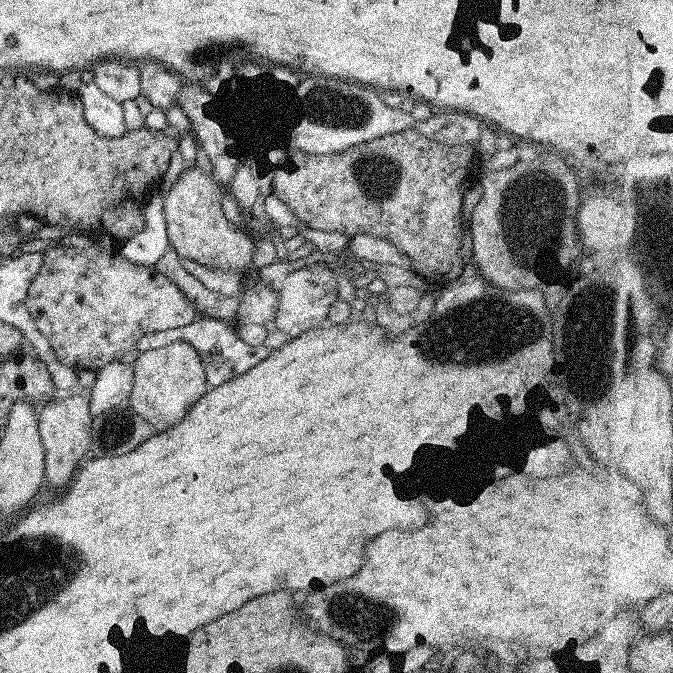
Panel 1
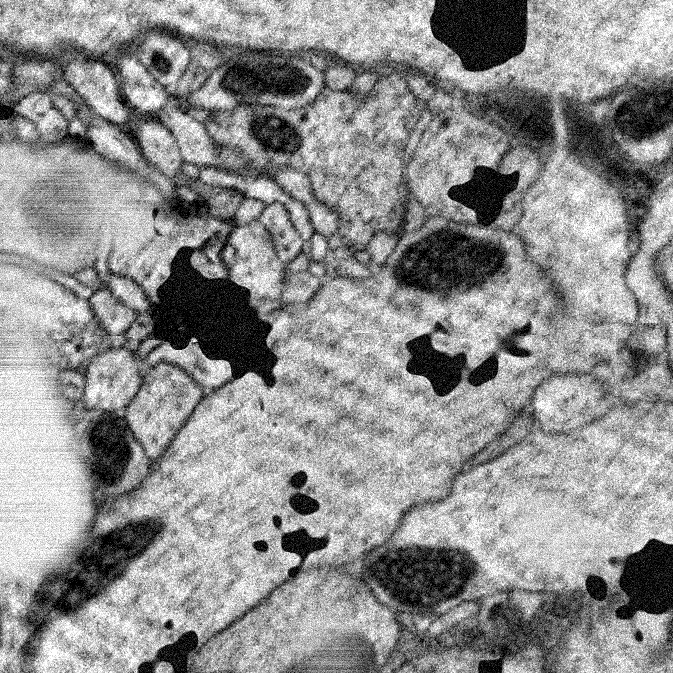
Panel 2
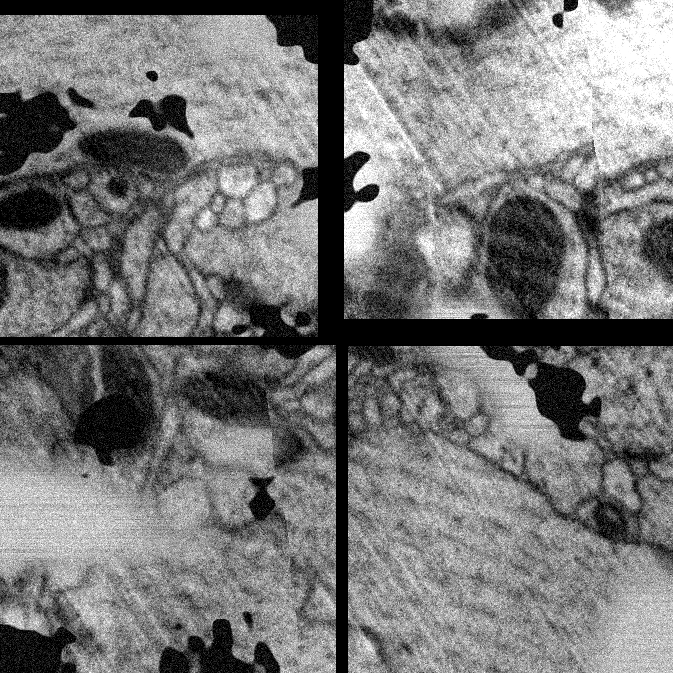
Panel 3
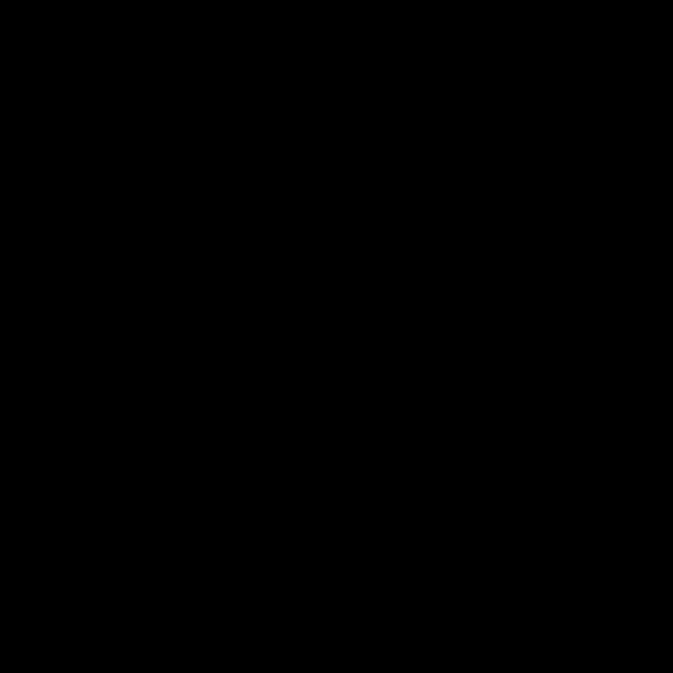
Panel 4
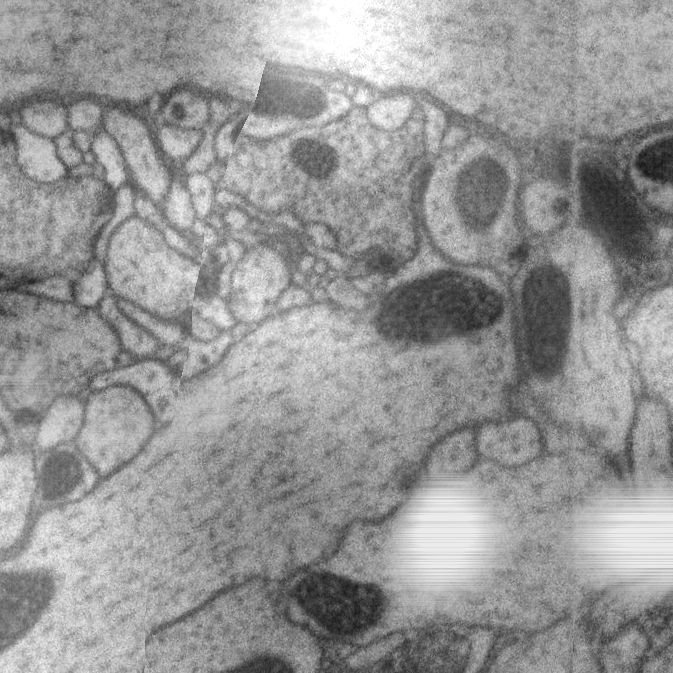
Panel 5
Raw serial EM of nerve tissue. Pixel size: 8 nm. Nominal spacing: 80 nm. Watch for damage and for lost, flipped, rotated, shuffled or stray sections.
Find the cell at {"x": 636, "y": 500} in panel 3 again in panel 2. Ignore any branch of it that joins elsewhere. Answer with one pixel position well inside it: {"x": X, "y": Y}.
{"x": 115, "y": 376}

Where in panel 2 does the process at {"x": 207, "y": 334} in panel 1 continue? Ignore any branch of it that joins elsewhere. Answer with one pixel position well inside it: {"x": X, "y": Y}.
{"x": 210, "y": 368}

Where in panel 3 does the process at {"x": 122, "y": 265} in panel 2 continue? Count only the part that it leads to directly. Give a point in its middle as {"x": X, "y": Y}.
{"x": 170, "y": 309}

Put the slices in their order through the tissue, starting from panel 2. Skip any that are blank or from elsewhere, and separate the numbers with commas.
2, 5, 1, 3

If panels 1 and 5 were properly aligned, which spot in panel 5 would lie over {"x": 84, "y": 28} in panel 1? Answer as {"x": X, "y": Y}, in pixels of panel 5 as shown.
{"x": 16, "y": 70}

